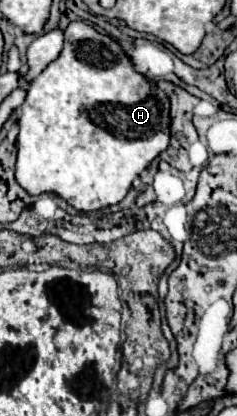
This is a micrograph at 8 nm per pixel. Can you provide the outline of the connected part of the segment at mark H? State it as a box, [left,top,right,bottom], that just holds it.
[17,21,171,213]

